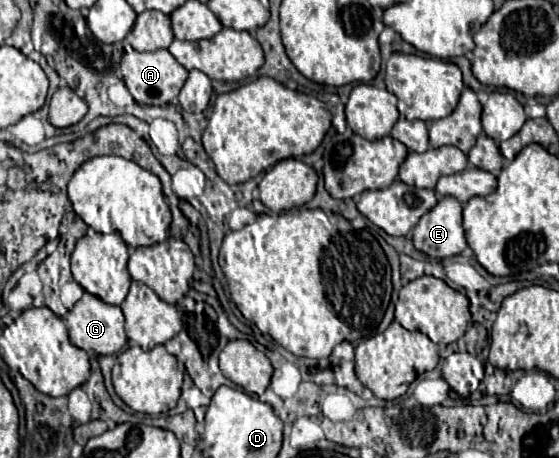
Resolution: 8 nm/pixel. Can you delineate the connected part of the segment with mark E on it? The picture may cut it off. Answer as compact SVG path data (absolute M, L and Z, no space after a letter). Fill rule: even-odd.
M447 196L437 206L421 216L413 228L413 244L417 250L431 258L451 258L467 248L467 240L461 226L463 206L455 198Z

